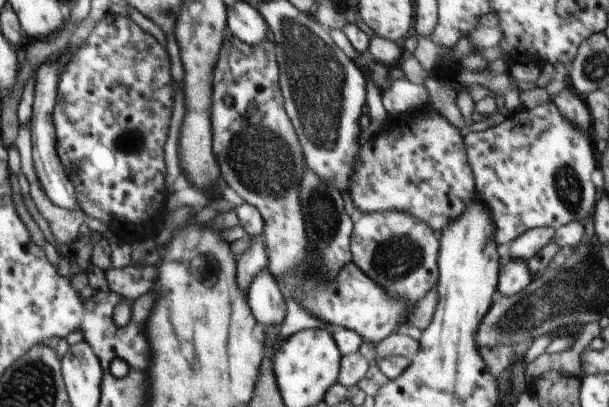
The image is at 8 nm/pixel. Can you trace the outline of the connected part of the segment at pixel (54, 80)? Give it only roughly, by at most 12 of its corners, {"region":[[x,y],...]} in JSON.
{"region":[[79,50],[37,70],[31,140],[33,164],[47,198],[81,210],[59,154],[53,108],[59,72]]}

